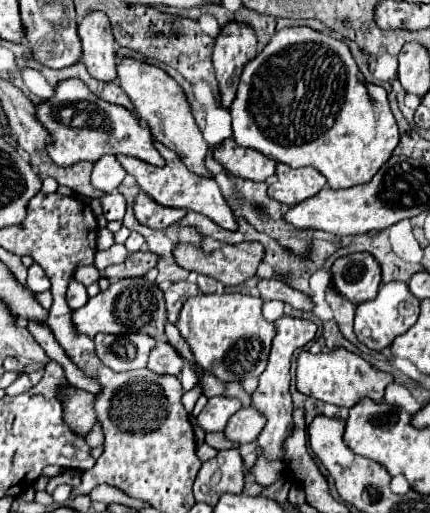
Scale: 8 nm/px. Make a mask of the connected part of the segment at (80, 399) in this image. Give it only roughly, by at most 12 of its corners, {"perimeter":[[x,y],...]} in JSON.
{"perimeter":[[63,383],[57,399],[79,437],[95,423],[91,393]]}

